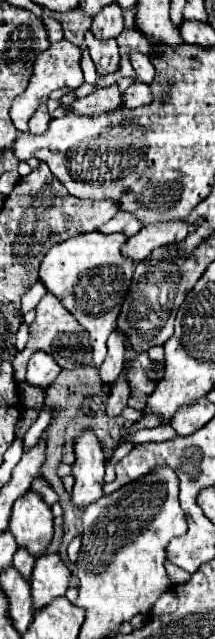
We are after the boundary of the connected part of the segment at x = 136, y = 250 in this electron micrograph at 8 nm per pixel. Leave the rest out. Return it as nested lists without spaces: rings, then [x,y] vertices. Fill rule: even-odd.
[[[155,222],[155,226],[145,226],[139,234],[131,236],[123,246],[123,254],[133,260],[143,260],[157,246],[185,240],[191,234],[191,222]]]

